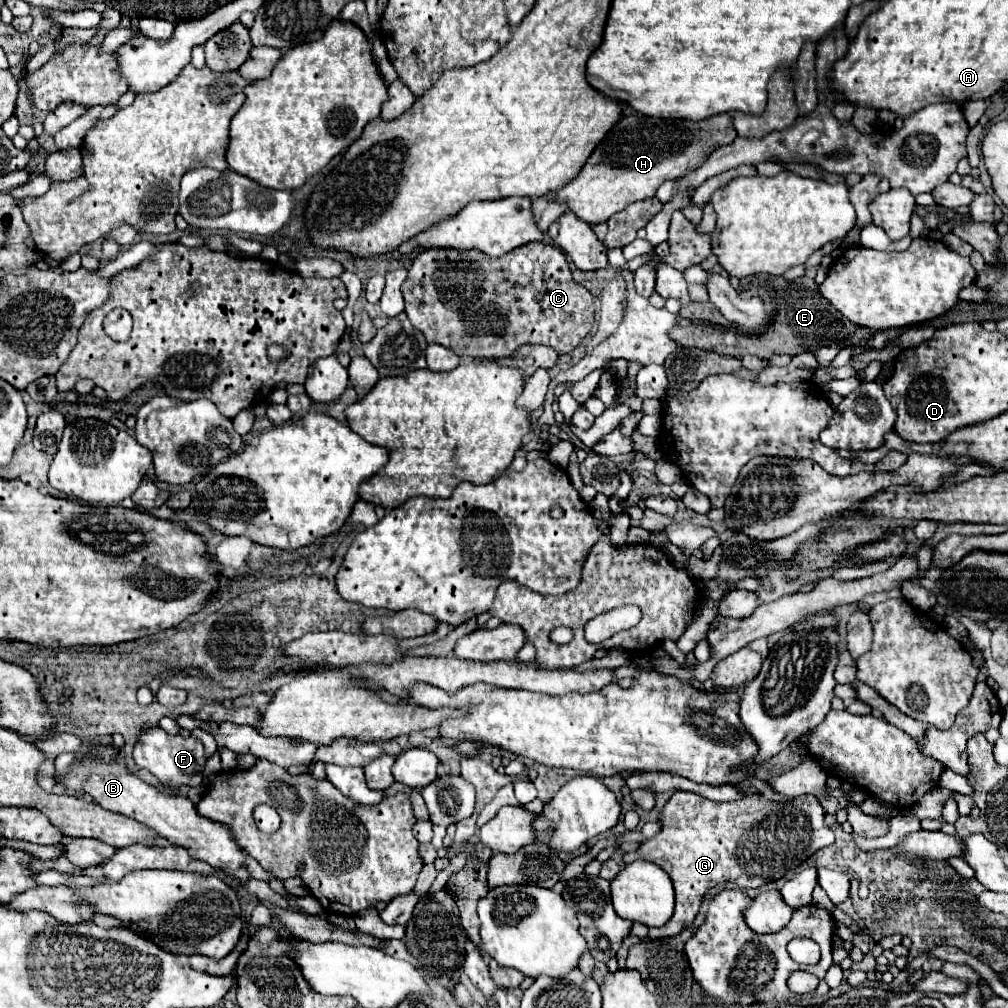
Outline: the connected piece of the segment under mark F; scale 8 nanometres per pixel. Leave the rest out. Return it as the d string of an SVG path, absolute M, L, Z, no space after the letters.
M158 725L144 727L138 735L138 741L134 743L134 763L140 769L148 769L152 775L156 775L162 783L170 783L174 787L188 785L196 787L202 785L202 771L206 765L206 753L202 747L202 741L194 737L182 737L182 735L168 735Z

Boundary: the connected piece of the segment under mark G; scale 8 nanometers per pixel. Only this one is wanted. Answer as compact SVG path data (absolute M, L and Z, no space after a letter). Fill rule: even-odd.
M676 791L666 803L666 807L662 809L660 833L648 839L646 843L642 843L636 851L624 853L624 863L632 863L638 859L652 861L658 867L662 867L674 883L676 909L674 909L672 919L662 927L650 927L650 939L660 939L668 935L678 935L682 929L686 929L686 925L692 925L700 911L700 903L704 895L712 887L722 885L722 883L734 883L740 889L760 887L764 883L784 877L788 871L804 863L812 853L832 843L834 843L834 833L824 823L824 809L814 795L802 795L796 799L782 801L782 803L768 801L764 795L742 797L742 799L728 801L728 803L716 803L696 793Z

